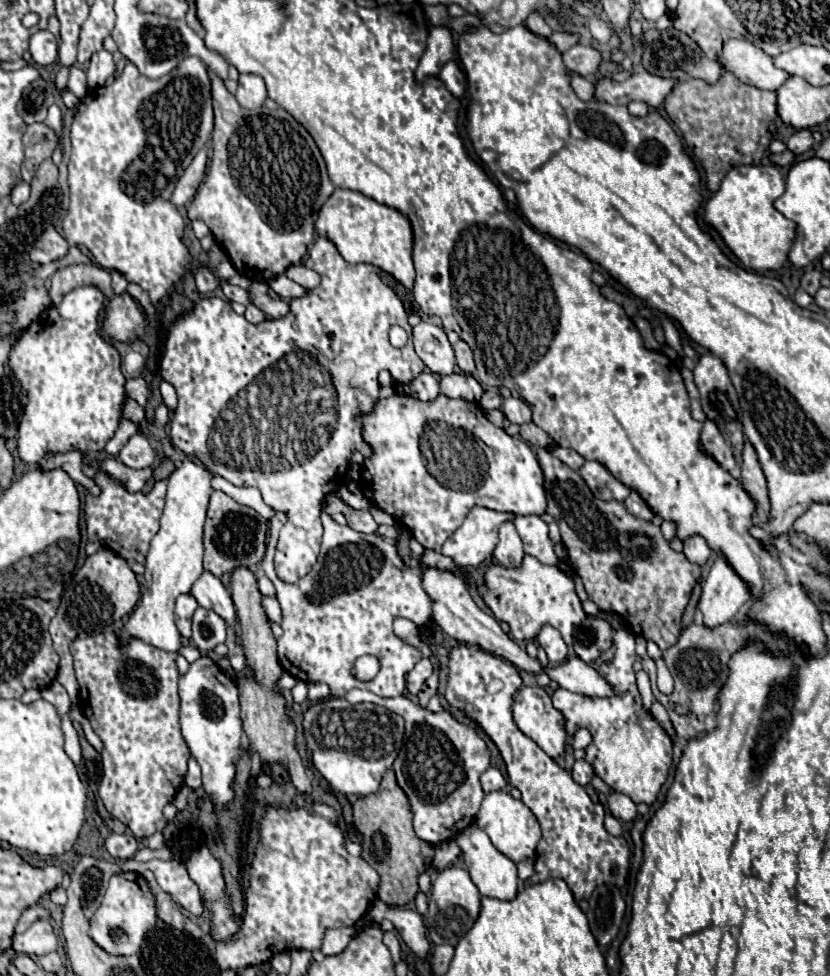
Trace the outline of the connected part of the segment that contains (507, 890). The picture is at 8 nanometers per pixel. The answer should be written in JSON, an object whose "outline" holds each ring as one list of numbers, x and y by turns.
{"outline":[[474,823,468,825,464,831,460,831,460,835,456,837,462,853,464,853,464,861,468,867,468,873,474,881,474,885,478,887,478,891,484,897,494,897,494,899,514,899,518,893,518,873,516,873,516,863,512,863,508,857,504,857,490,841,490,837,476,827]]}

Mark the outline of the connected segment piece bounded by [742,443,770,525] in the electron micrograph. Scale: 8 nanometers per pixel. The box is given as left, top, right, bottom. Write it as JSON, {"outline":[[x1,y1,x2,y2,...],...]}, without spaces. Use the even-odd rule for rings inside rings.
{"outline":[[750,443,744,445,744,453,742,453,744,461,742,461,742,485,744,489,756,499,758,509,756,509,756,525,764,525,770,517,770,497,768,497,768,487,766,487,766,479,764,473,760,469,760,463,756,459,756,451]]}

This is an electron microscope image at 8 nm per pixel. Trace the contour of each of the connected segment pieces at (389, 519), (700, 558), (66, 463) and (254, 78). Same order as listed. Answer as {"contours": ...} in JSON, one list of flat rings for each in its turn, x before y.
{"contours":[[[370,506,369,511,372,514,374,520,378,525,380,524,387,524,387,525,396,525,396,519,392,517,391,515,388,515,385,511,382,511,382,509,377,508,375,506]],[[698,535,684,541,684,555,686,555,686,559,688,559,690,563,694,563,694,565,704,567,704,565,708,563,708,559,710,559,710,553,712,553,710,547,708,547,708,545,704,543,704,539,700,539]],[[68,451,68,453,58,453,52,455,48,461,42,461,42,469,48,467,64,467,64,471,68,471,72,475,72,479,82,485,90,495,100,495,100,487,96,485,96,481,88,475,82,473,82,463,84,463,84,451]],[[240,75,236,99,246,109,258,109,266,101,266,85,258,75]]]}

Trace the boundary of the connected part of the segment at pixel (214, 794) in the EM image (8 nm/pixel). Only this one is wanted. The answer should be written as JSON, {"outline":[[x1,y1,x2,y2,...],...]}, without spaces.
{"outline":[[200,657,190,665,190,671,180,677,180,725,182,735,202,769,202,789,216,811,220,811,234,797,232,779,242,749,242,719,234,681,220,671,210,657]]}

